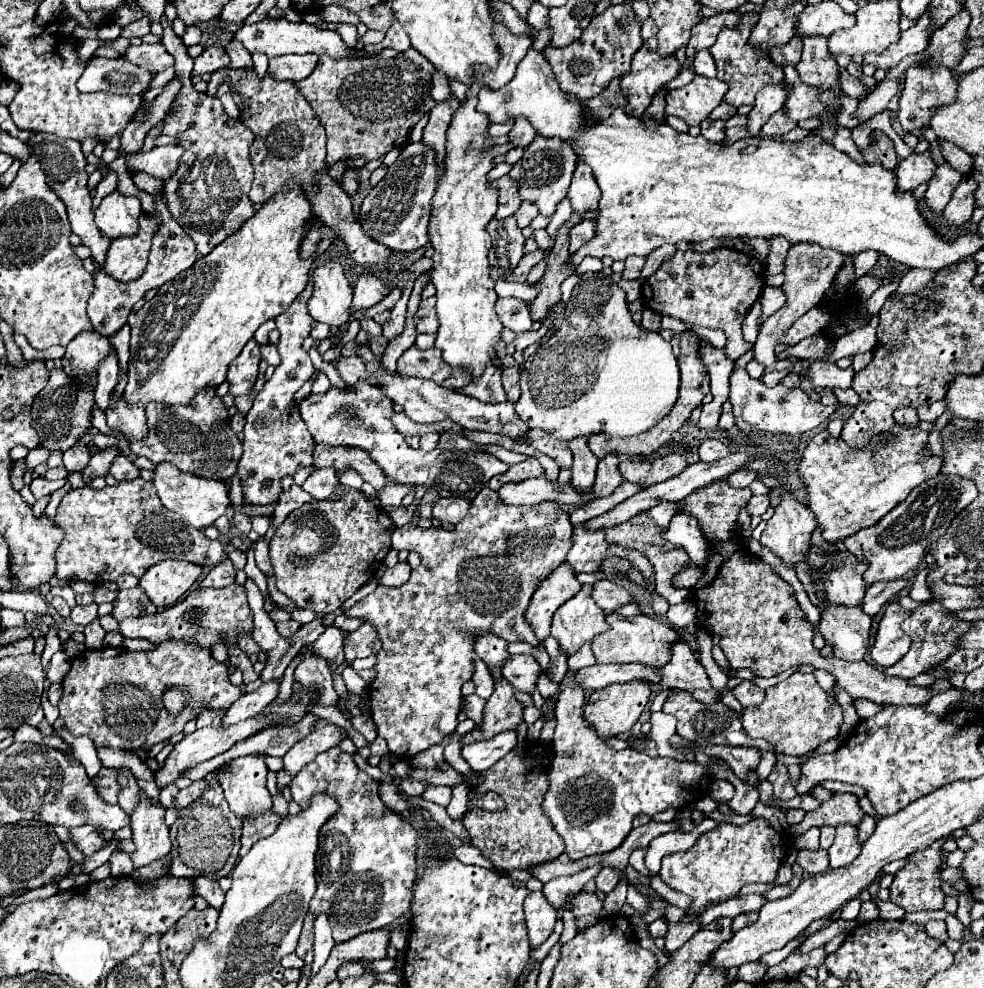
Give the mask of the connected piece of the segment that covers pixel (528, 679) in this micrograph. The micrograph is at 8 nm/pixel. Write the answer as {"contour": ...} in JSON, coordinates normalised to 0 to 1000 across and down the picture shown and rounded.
{"contour":[[[539,662],[518,664],[510,674],[510,684],[522,694],[522,698],[541,702],[545,698],[545,690],[551,682],[547,668]]]}

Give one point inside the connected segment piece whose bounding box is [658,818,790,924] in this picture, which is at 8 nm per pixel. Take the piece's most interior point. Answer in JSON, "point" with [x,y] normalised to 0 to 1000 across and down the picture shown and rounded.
{"point":[736,869]}

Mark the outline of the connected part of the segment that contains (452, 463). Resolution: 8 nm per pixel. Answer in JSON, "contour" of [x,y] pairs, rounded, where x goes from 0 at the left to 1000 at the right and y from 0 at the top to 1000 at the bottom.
{"contour":[[[372,387],[354,393],[335,391],[331,399],[315,399],[305,409],[305,421],[321,449],[368,453],[396,486],[407,490],[431,490],[441,494],[445,502],[480,504],[500,482],[514,478],[514,470],[494,457],[459,457],[445,453],[439,457],[429,457],[417,453],[411,441],[400,433],[400,409],[384,391]]]}

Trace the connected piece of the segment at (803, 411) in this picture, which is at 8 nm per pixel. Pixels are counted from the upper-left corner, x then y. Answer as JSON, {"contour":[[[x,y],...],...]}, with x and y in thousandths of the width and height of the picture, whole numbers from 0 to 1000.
{"contour":[[[746,372],[744,381],[742,381],[742,407],[746,411],[744,419],[748,425],[748,431],[754,437],[787,437],[787,439],[817,439],[821,435],[831,433],[839,423],[846,421],[846,417],[850,415],[848,411],[835,411],[833,407],[827,407],[815,393],[799,393],[795,389],[780,393],[774,385],[766,385],[760,381],[760,377],[756,372]]]}

